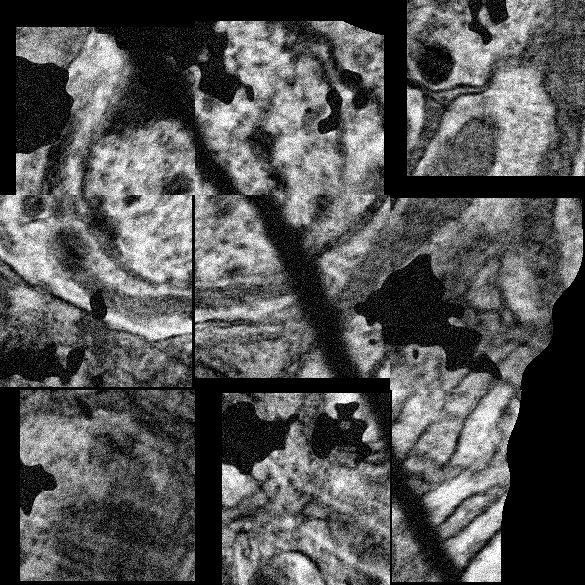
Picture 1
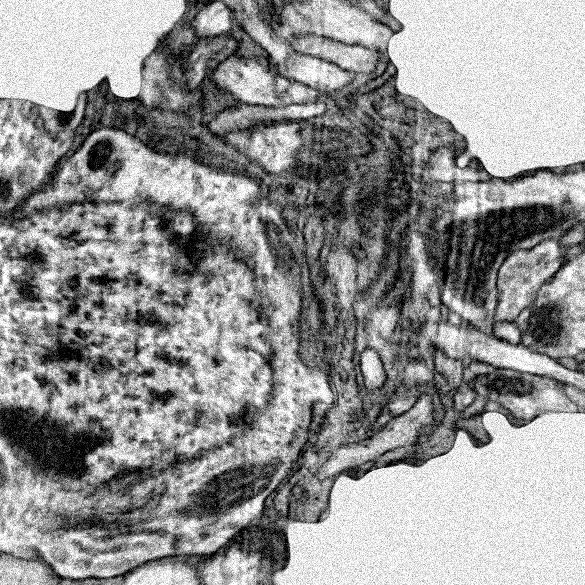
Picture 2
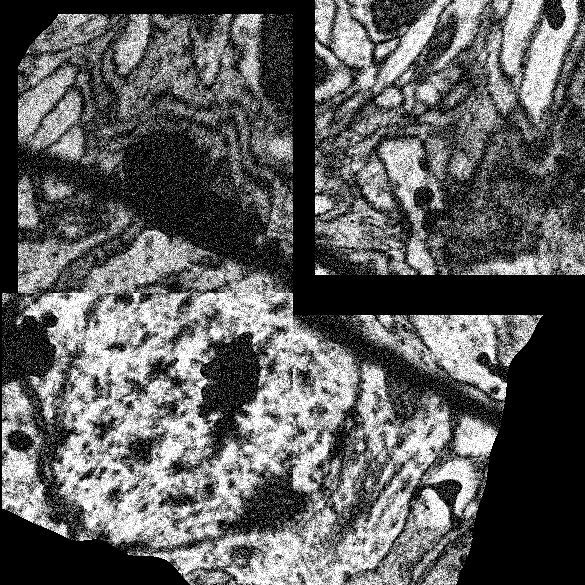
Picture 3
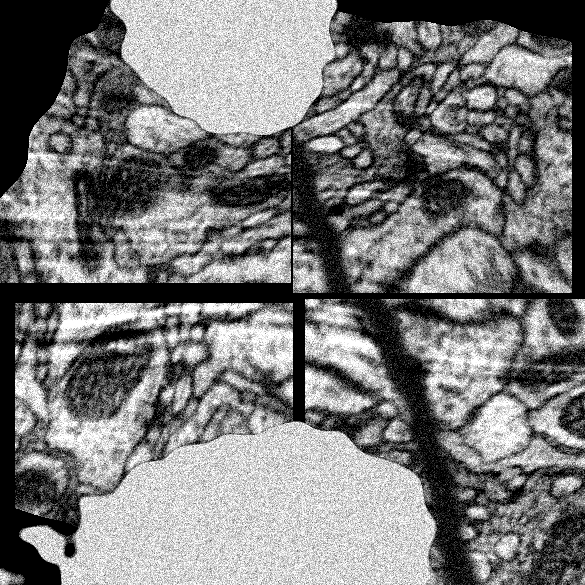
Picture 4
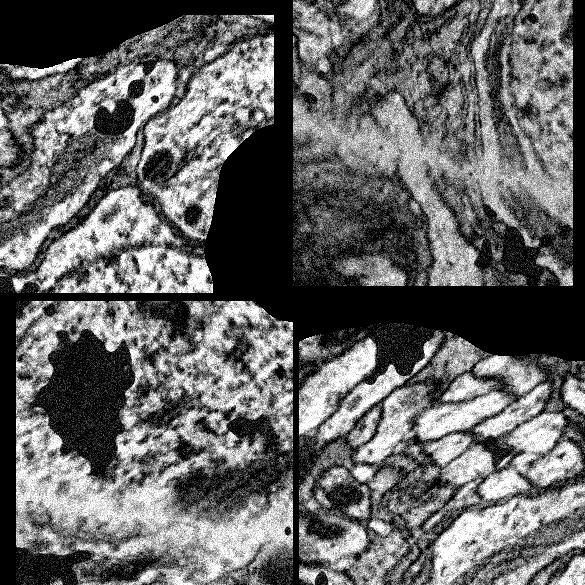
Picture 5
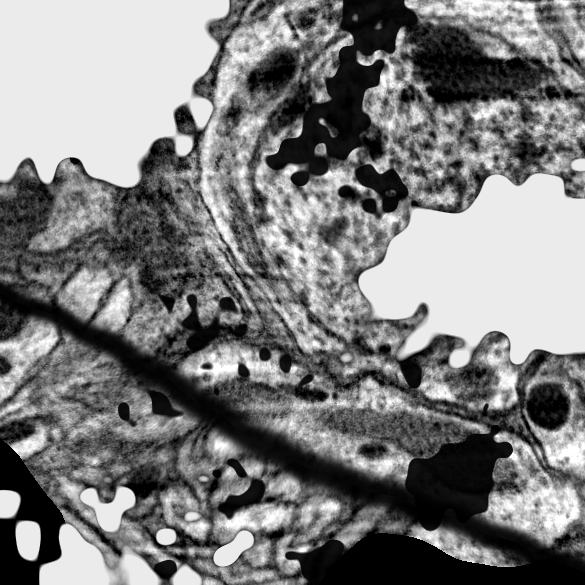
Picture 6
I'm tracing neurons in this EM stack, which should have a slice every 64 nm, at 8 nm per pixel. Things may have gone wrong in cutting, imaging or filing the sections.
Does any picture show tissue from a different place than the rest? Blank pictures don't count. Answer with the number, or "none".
4

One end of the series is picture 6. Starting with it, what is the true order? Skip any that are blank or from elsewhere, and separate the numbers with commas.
6, 1, 5, 3, 2

